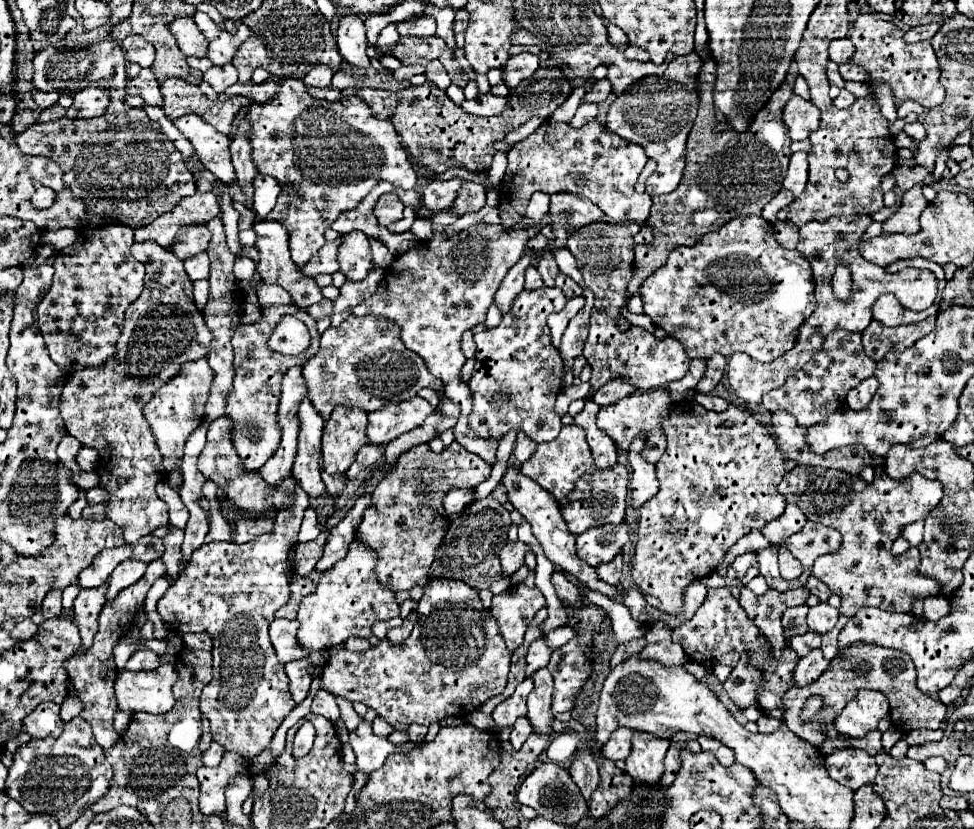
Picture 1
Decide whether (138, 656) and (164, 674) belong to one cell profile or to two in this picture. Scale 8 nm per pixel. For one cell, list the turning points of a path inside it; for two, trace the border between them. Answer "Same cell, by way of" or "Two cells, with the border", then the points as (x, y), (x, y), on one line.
Two cells, with the border (126, 670), (132, 672), (153, 671), (153, 669), (157, 669), (157, 667), (159, 667), (159, 665), (161, 665), (162, 662)

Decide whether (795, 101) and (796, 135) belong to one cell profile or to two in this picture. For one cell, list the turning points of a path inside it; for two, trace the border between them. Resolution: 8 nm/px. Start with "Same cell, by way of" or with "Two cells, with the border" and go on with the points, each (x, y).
Same cell, by way of (798, 118)

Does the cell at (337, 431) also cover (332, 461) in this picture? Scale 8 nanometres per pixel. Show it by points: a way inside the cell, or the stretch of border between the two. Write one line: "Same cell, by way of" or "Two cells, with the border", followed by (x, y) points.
Same cell, by way of (341, 449)

